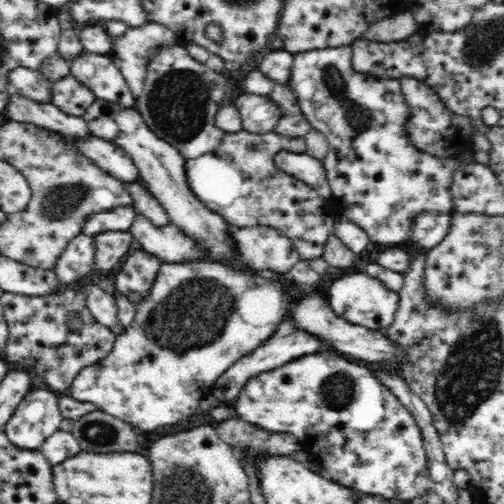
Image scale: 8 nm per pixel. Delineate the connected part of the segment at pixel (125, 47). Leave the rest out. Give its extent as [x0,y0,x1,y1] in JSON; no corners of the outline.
[108,23,178,98]

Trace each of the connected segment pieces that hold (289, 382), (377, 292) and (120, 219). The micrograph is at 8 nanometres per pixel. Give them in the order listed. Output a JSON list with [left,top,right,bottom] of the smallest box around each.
[[231,349,434,502],[330,274,399,329],[83,205,138,237]]

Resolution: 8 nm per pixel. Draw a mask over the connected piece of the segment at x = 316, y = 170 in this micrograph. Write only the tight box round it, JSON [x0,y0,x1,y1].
[275,151,333,205]

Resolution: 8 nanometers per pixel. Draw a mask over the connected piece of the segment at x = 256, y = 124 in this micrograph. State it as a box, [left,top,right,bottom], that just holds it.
[235,92,280,133]

